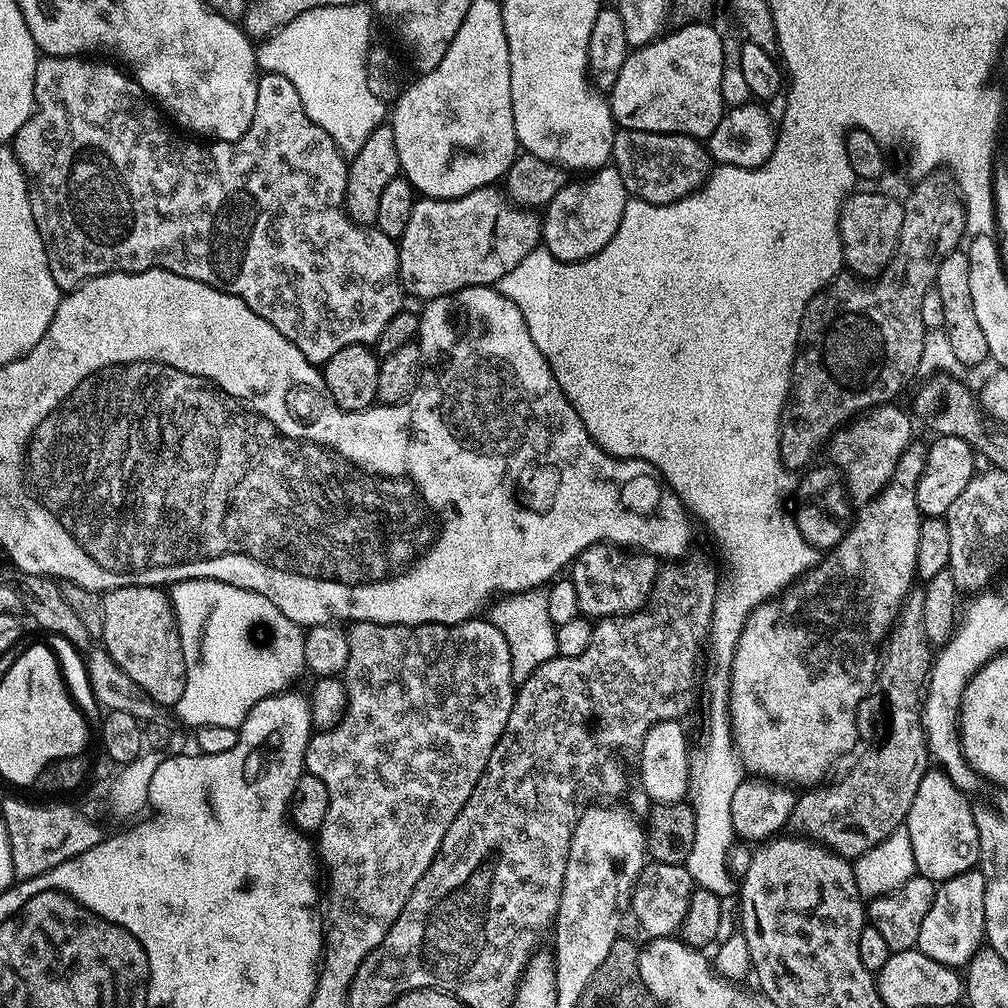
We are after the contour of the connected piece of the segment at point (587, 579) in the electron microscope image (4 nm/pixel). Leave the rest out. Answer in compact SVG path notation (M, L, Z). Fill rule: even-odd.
M609 542L591 544L579 552L570 565L571 591L585 617L625 616L647 603L657 571L657 557L643 550L629 550Z

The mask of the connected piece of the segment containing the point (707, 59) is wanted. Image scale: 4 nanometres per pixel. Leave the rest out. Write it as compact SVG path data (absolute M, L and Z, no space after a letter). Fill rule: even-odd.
M688 22L685 28L677 32L661 35L644 44L641 48L632 48L622 70L618 70L618 82L610 90L612 119L620 128L629 128L639 132L669 132L707 138L724 117L726 105L722 98L722 66L724 65L724 36L716 33L704 22Z

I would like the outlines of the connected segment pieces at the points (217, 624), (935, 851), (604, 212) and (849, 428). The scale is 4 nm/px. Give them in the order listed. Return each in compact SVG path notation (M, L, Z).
M180 580L176 584L171 585L170 599L172 609L176 615L176 625L178 626L178 634L182 642L182 654L184 655L184 665L186 666L182 698L178 698L178 702L174 705L174 712L180 715L181 722L179 723L181 725L187 726L192 730L202 726L230 726L231 728L239 729L255 704L271 696L279 696L281 692L291 689L295 685L292 683L300 675L305 675L304 632L301 625L295 624L290 618L286 618L286 614L282 613L282 610L274 605L274 602L270 602L270 598L263 598L262 594L254 594L253 591L234 586L233 584L227 584L221 580Z
M929 770L918 786L918 794L914 794L914 806L910 806L906 821L910 846L914 846L917 873L937 882L973 871L980 863L978 826L972 813L973 805L968 804L956 783L943 770Z
M605 166L597 168L585 180L573 179L565 188L558 190L554 198L546 206L548 213L542 216L542 240L552 255L557 256L559 260L575 262L577 260L589 260L592 256L597 256L614 238L618 230L618 222L622 222L622 214L626 210L629 202L629 194L626 186L622 182L622 174L614 166Z
M884 402L879 406L857 415L851 422L833 432L826 444L826 452L833 465L844 478L844 486L851 503L856 506L869 504L880 493L898 466L898 458L913 443L913 417L903 412L892 402Z

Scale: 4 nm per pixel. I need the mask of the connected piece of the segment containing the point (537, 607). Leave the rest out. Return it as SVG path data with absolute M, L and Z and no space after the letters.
M540 590L513 592L496 602L490 619L502 632L502 638L506 638L506 646L510 648L513 681L523 682L534 674L534 670L538 670L538 666L556 656L556 626L550 618L547 595Z

